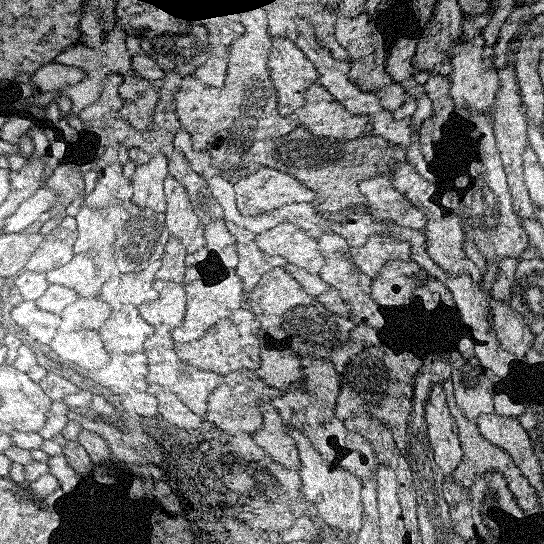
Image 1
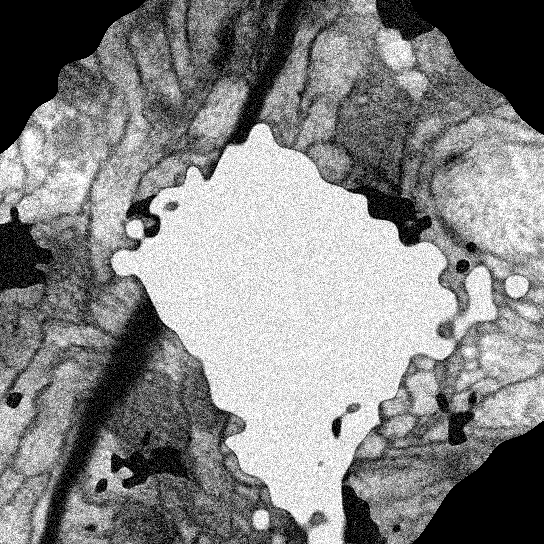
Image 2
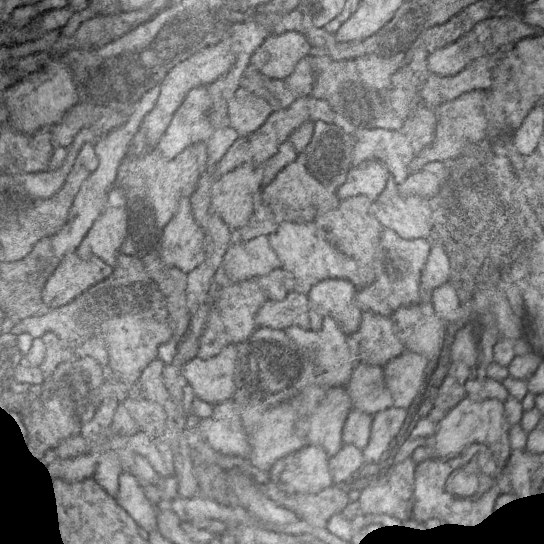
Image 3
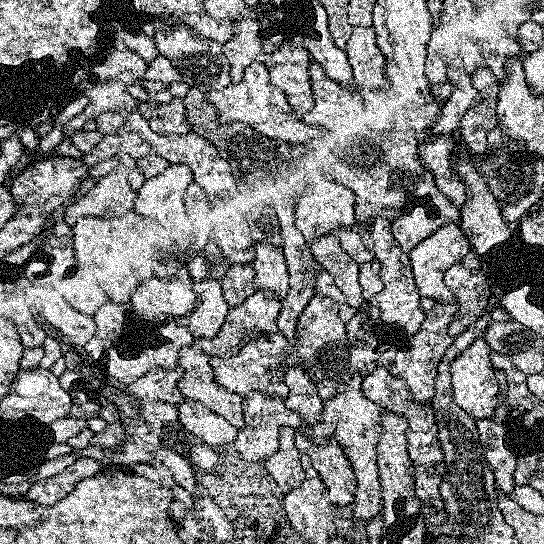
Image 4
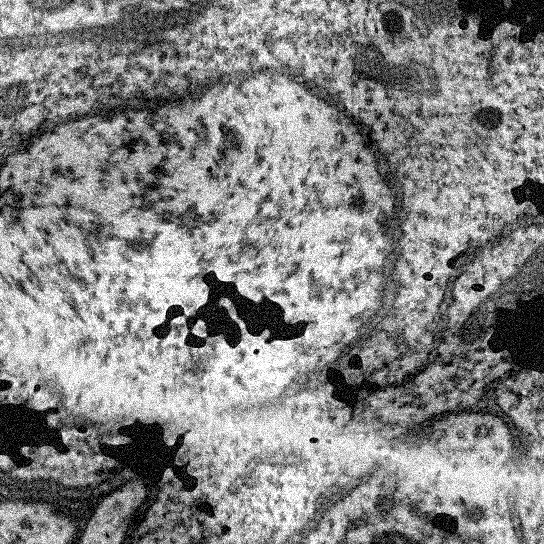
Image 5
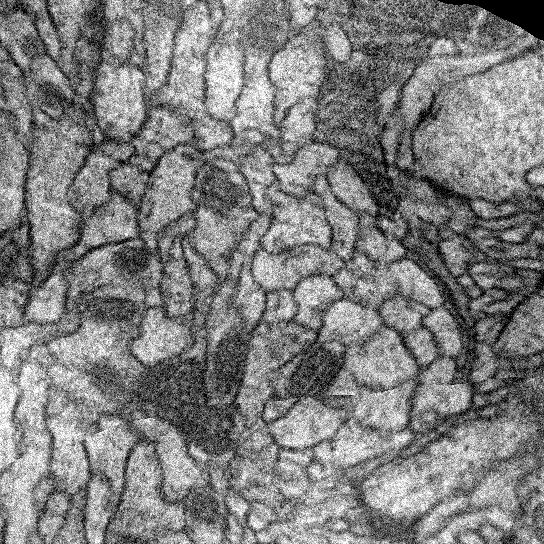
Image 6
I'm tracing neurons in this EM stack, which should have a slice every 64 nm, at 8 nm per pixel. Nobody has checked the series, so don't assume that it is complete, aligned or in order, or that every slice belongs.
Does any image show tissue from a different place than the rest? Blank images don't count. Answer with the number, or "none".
5

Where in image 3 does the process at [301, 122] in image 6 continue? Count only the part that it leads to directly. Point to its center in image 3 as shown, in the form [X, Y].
[425, 183]

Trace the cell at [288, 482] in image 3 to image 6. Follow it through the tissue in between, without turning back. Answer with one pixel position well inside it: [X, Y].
[433, 398]

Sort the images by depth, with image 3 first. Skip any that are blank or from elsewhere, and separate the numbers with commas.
3, 1, 4, 2, 6

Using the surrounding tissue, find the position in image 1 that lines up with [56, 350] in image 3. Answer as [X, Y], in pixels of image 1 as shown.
[220, 30]

